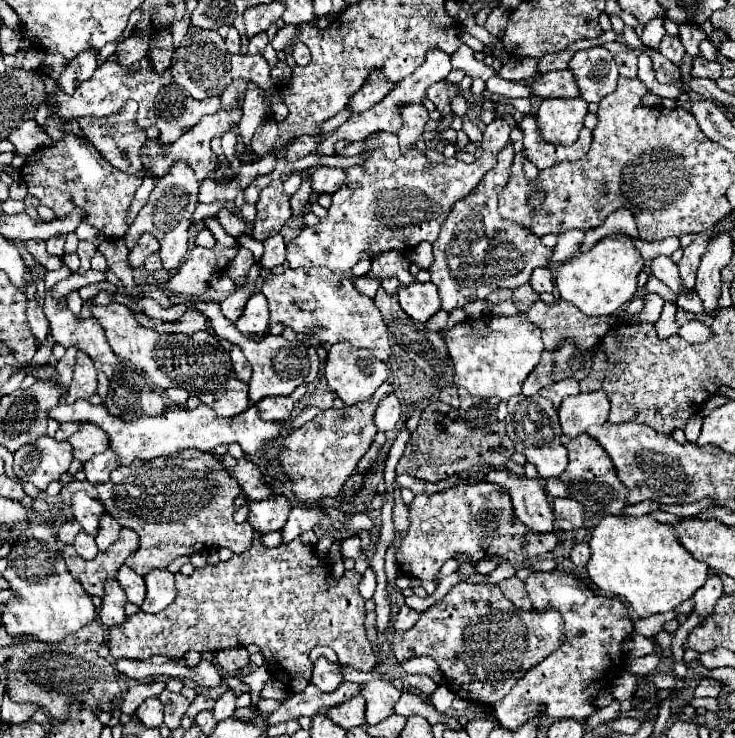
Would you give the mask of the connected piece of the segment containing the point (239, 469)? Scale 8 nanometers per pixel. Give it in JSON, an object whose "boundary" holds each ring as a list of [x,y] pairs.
{"boundary":[[[224,454],[218,458],[218,462],[222,464],[222,468],[232,476],[236,478],[236,482],[240,484],[242,492],[250,498],[250,500],[266,500],[270,498],[274,492],[264,484],[262,480],[262,474],[258,470],[258,466],[250,460],[246,460],[244,456],[242,458],[232,458],[230,454]]]}

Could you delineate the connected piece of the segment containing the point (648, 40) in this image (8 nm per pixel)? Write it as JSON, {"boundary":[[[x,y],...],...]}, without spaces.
{"boundary":[[[660,18],[660,20],[654,20],[654,22],[648,22],[648,24],[644,26],[642,44],[644,44],[646,48],[658,50],[658,44],[660,44],[660,40],[662,40],[664,34],[666,34],[666,30],[664,30],[664,24],[662,24],[662,18]]]}

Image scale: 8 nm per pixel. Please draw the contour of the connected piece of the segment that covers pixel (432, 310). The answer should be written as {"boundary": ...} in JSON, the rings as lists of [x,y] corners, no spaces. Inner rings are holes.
{"boundary":[[[412,282],[408,286],[402,286],[398,290],[398,302],[402,310],[420,324],[424,324],[430,316],[434,316],[440,310],[438,288],[432,282]]]}

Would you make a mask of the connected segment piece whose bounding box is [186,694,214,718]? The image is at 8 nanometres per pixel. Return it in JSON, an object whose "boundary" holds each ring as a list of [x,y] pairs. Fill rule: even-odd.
{"boundary":[[[198,694],[196,700],[188,706],[186,716],[196,718],[196,714],[200,714],[200,712],[204,712],[204,710],[212,710],[212,708],[214,708],[214,700],[208,698],[208,696],[204,696],[204,694]]]}

